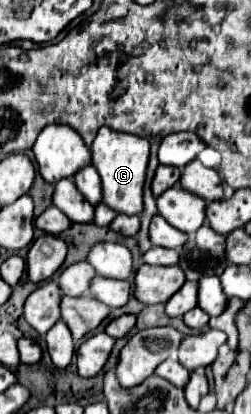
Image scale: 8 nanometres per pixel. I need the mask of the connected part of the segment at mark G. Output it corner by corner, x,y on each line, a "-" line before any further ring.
104,126
98,130
98,136
90,150
92,150
92,164
96,166
102,178
104,204
120,214
128,214
128,216
142,214
144,210
142,194
144,194
144,180
146,180
146,168
148,168
148,156
150,156
148,140
134,134
116,132

